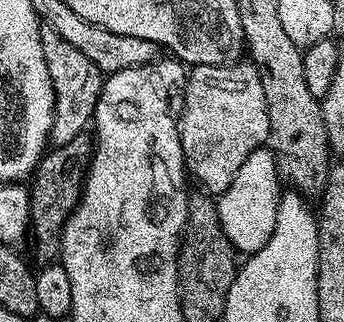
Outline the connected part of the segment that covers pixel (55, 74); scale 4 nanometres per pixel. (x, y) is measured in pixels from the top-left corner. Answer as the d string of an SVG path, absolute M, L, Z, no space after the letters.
M41 27L41 46L45 50L45 66L49 66L49 78L53 82L55 95L50 143L62 146L82 135L86 129L83 127L92 123L105 76L97 66L93 66L93 62L89 62L89 58L85 58L85 54L81 54L81 50L77 50L77 46L69 46L57 30Z

